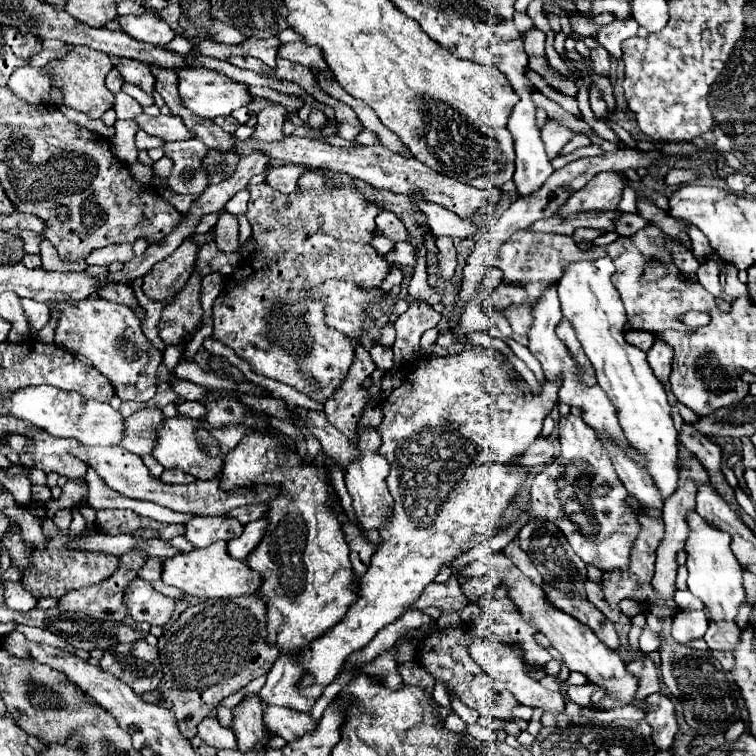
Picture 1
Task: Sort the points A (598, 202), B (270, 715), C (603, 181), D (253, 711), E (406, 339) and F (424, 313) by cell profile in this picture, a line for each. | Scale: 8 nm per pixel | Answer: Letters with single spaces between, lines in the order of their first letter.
A C
B
D
E F

